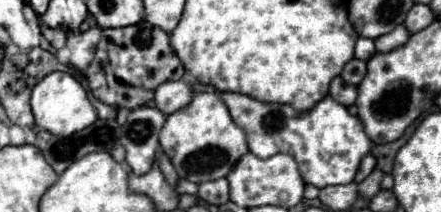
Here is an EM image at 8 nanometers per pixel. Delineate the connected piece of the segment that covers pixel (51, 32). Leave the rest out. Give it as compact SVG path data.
M43 25L41 31L43 31L43 37L45 37L55 49L61 49L61 47L65 45L65 39L67 39L67 33L65 33L65 31L51 29L51 27L47 27L47 25Z

